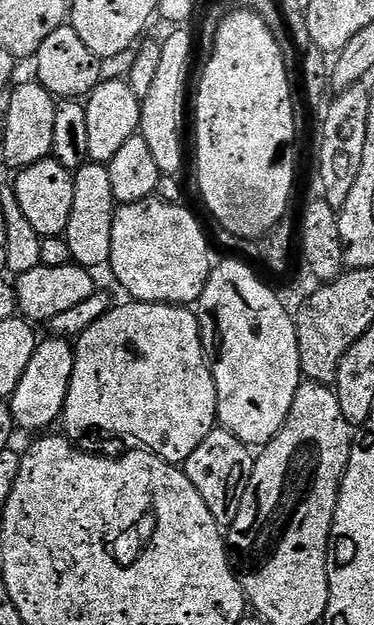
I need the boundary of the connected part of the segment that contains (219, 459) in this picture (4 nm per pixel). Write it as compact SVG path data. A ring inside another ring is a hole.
M217 429L208 434L206 441L202 441L202 445L198 445L182 465L190 485L198 489L198 497L206 501L206 509L210 509L214 521L221 528L231 527L234 517L238 517L238 509L242 509L242 497L246 493L246 485L250 485L253 462L254 455L248 444L226 430Z

